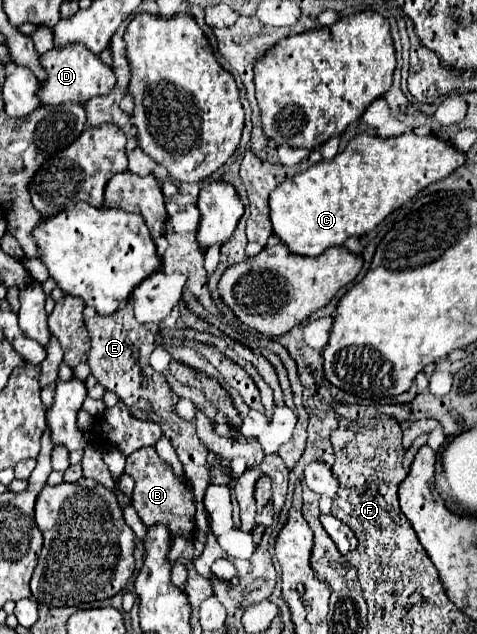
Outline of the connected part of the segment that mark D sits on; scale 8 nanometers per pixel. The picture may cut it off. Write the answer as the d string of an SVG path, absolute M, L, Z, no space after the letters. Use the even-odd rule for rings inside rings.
M72 44L66 48L52 48L40 56L40 64L46 70L46 80L40 84L40 90L38 90L42 104L50 104L50 106L64 104L64 102L84 104L94 96L108 94L116 84L116 76L112 68L104 66L100 62L100 56L92 54L86 46L80 46L80 44Z

